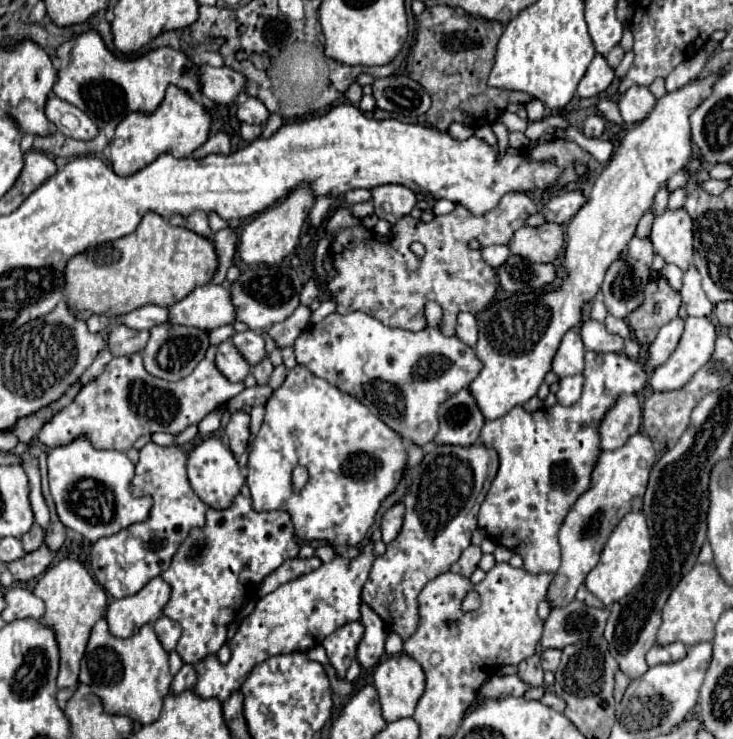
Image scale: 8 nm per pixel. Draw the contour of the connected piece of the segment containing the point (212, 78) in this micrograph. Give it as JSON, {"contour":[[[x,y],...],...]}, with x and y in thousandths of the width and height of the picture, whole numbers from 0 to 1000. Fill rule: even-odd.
{"contour":[[[285,85],[271,88],[274,129],[299,142],[315,142],[318,134],[332,123],[332,115],[334,104],[315,91],[291,91]]]}

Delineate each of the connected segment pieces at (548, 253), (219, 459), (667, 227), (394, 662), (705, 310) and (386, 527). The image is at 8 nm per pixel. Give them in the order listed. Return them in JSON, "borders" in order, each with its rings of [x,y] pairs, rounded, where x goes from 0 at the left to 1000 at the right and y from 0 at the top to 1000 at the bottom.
{"borders":[[[[760,302],[738,307],[711,307],[694,326],[694,337],[727,356],[752,356],[768,334],[768,310]]],[[[293,589],[277,591],[255,618],[255,640],[263,664],[274,673],[274,678],[291,689],[296,686],[312,686],[318,678],[318,670],[323,670],[334,654],[334,645],[326,640],[326,629],[321,616],[315,613],[312,605],[304,602],[304,597]]],[[[932,280],[907,283],[894,294],[888,326],[896,345],[924,359],[929,367],[945,356],[945,299]]],[[[553,884],[528,889],[525,894],[520,894],[512,905],[509,913],[509,927],[517,938],[517,949],[520,949],[520,959],[523,959],[523,973],[531,976],[542,976],[547,970],[563,970],[566,965],[566,954],[574,946],[577,935],[580,935],[580,911],[574,905],[574,900],[561,892]]],[[[945,359],[932,369],[932,386],[926,396],[932,402],[937,426],[970,426],[973,413],[962,402],[962,394],[956,388],[956,372]]],[[[539,681],[536,686],[531,686],[523,694],[523,702],[520,702],[520,729],[523,729],[523,735],[533,735],[542,727],[542,719],[547,716],[547,708],[550,708],[550,694],[553,694],[550,681]]]]}

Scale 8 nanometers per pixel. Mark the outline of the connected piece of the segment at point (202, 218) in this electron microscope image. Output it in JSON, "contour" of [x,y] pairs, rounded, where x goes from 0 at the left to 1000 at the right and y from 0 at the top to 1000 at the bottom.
{"contour":[[[266,286],[261,291],[236,291],[231,296],[231,302],[255,307],[255,310],[271,315],[271,318],[280,318],[280,321],[288,318],[288,310],[285,310],[285,302],[282,302],[282,291],[277,286]]]}

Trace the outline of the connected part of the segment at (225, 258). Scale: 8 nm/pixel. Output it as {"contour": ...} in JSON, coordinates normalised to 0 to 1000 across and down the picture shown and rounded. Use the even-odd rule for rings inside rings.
{"contour":[[[307,307],[307,310],[296,313],[291,318],[291,326],[293,326],[293,334],[296,334],[296,345],[299,345],[299,364],[296,364],[296,369],[293,369],[288,383],[304,383],[307,372],[310,372],[310,364],[318,359],[318,348],[323,342],[321,310],[318,307]]]}

